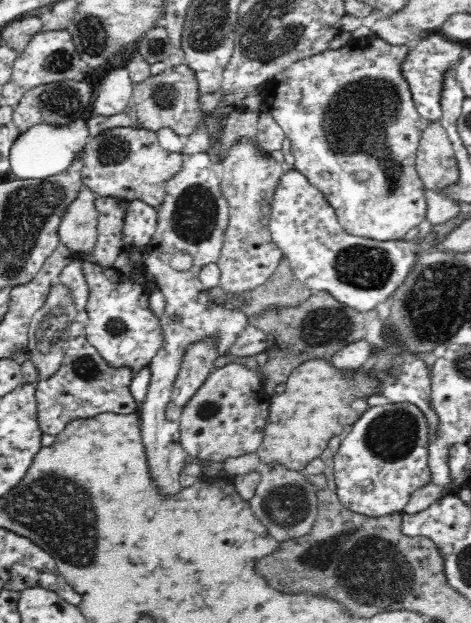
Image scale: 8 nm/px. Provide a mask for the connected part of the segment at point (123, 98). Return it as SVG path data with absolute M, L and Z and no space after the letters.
M125 68L112 69L104 81L96 87L96 93L94 93L96 99L92 103L92 113L106 117L120 113L132 97L133 84Z

